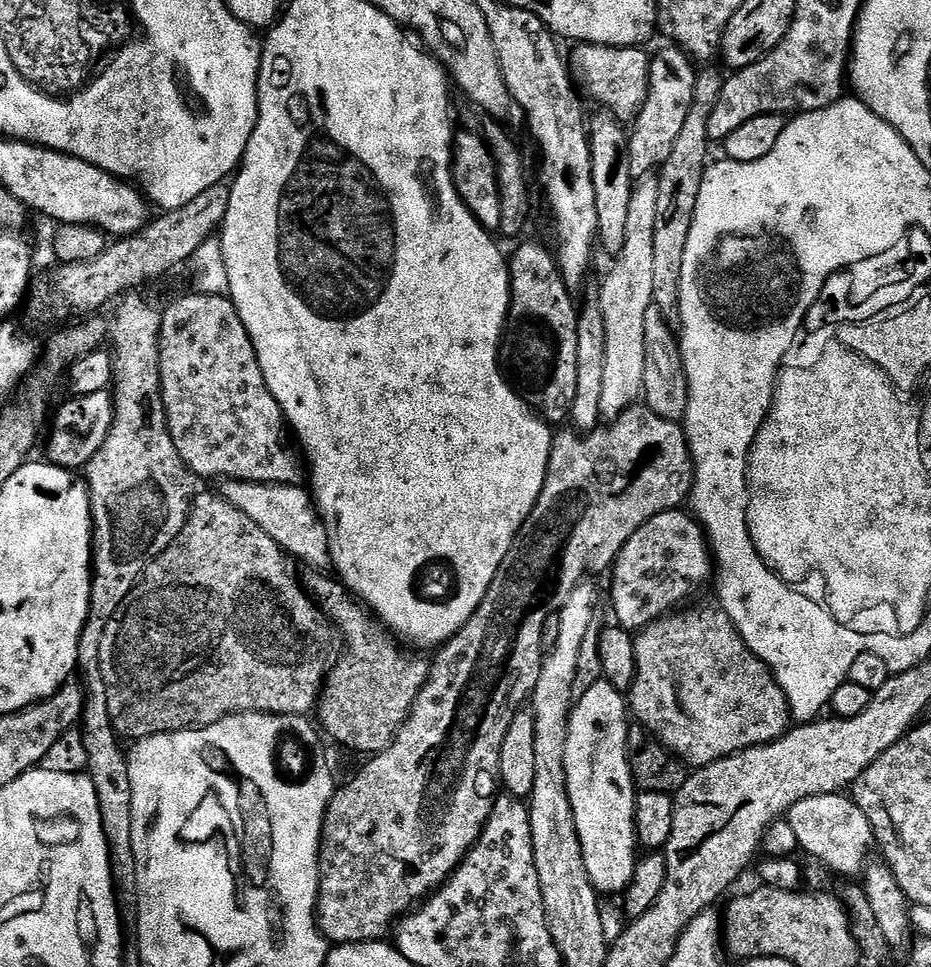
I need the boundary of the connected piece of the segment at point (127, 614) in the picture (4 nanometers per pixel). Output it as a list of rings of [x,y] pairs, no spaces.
[[[197,495],[192,511],[188,514],[186,526],[182,526],[178,538],[174,538],[174,542],[170,542],[170,546],[166,546],[166,550],[158,554],[158,558],[149,562],[140,581],[130,590],[130,594],[124,599],[124,605],[118,610],[118,614],[114,614],[114,618],[110,618],[102,634],[100,665],[104,668],[104,681],[113,697],[120,696],[120,708],[118,704],[114,712],[116,735],[125,741],[135,742],[163,732],[217,724],[222,717],[231,716],[233,712],[266,712],[270,716],[299,718],[306,715],[311,708],[313,711],[324,686],[324,677],[334,663],[332,651],[336,648],[336,640],[338,648],[338,633],[332,627],[331,620],[320,609],[320,605],[304,591],[298,576],[292,573],[291,566],[293,567],[289,557],[276,545],[274,538],[270,538],[270,534],[266,534],[262,526],[250,522],[250,518],[242,514],[242,510],[226,503],[223,495]]]

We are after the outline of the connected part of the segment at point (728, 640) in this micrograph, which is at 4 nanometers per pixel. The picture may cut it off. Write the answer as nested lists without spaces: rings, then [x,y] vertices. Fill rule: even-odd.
[[[712,604],[705,608],[688,606],[677,610],[662,620],[647,624],[634,636],[636,673],[630,689],[631,715],[665,744],[669,752],[693,769],[704,768],[724,756],[745,752],[759,744],[768,744],[783,736],[790,727],[788,699],[772,671],[749,652],[724,609]]]

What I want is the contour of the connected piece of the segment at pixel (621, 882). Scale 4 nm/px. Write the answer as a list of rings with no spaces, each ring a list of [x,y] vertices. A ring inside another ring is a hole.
[[[601,679],[586,694],[582,694],[575,701],[572,716],[568,719],[568,733],[566,734],[566,790],[570,798],[570,806],[574,818],[576,834],[580,839],[586,874],[597,893],[623,893],[628,887],[630,878],[636,869],[638,859],[638,845],[636,843],[636,823],[634,810],[638,789],[632,782],[632,771],[628,765],[628,725],[630,712],[626,707],[626,700],[622,697],[621,689],[615,688],[607,680]]]

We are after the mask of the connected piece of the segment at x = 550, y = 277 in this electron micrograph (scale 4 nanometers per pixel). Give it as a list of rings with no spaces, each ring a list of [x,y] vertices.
[[[540,244],[518,245],[516,253],[510,256],[508,279],[512,297],[508,303],[508,323],[504,325],[500,342],[498,359],[502,371],[525,404],[537,413],[545,417],[571,413],[574,394],[578,390],[578,308],[572,305],[573,297],[556,265],[553,249],[543,248]]]

